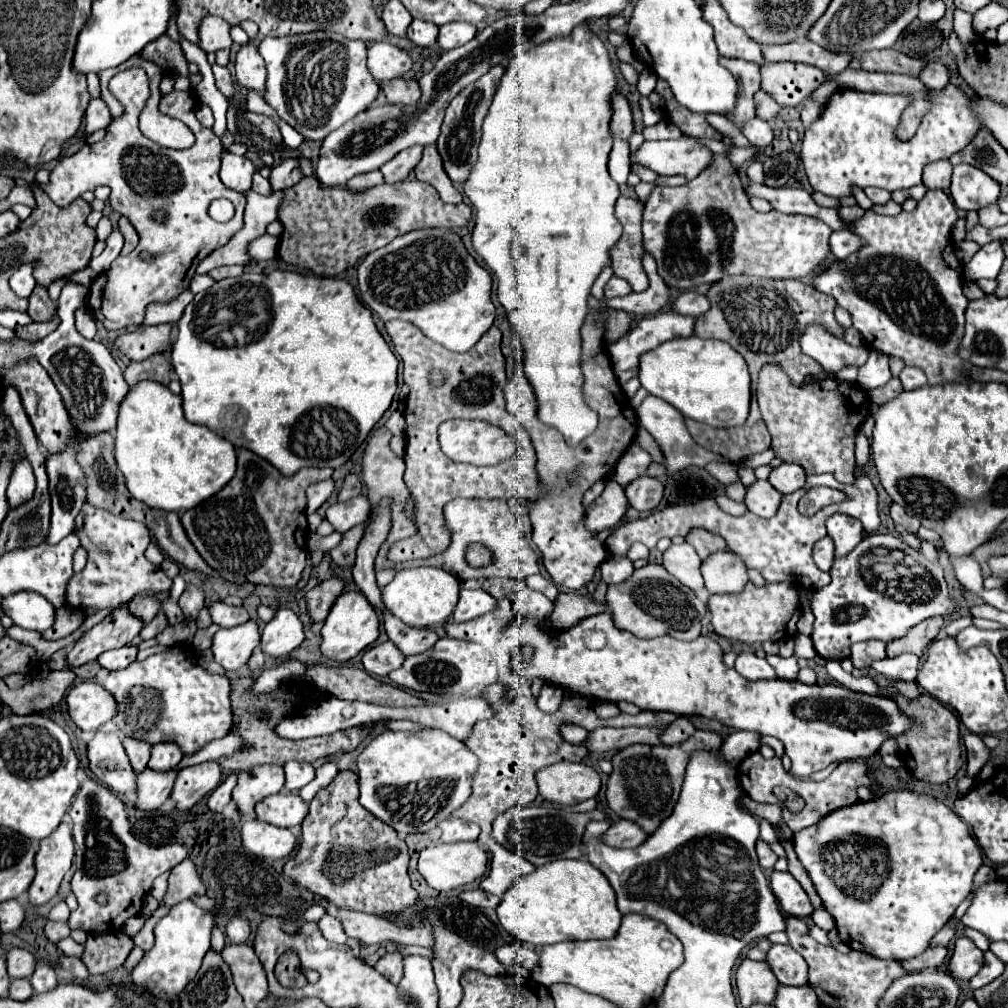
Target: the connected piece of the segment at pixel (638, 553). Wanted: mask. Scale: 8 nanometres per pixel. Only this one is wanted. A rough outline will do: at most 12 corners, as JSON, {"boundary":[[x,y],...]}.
{"boundary":[[634,543],[627,556],[635,562],[647,559],[649,549],[641,543]]}

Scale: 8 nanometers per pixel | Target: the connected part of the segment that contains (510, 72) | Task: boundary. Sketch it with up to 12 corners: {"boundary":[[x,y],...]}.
{"boundary":[[607,49],[513,57],[463,185],[541,423],[621,237]]}

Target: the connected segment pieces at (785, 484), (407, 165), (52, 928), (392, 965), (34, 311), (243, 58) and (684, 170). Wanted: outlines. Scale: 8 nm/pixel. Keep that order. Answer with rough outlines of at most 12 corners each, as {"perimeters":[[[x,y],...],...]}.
{"perimeters":[[[781,463],[767,479],[787,495],[805,485],[805,471],[795,463]],[[409,147],[381,167],[385,183],[405,181],[421,161],[421,147]],[[45,923],[45,937],[59,943],[69,937],[65,923]],[[385,953],[375,969],[399,983],[403,975],[403,955]],[[35,287],[29,297],[33,321],[49,321],[57,303],[45,287]],[[251,41],[237,51],[237,81],[245,89],[265,87],[265,61]],[[695,137],[645,141],[631,159],[691,181],[715,155]]]}

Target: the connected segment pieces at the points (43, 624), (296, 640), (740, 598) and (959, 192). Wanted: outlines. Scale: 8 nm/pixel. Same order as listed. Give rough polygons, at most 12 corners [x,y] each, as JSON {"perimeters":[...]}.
{"perimeters":[[[39,593],[5,597],[5,615],[23,629],[43,633],[55,607]],[[279,609],[265,625],[261,649],[289,657],[305,631],[291,609]],[[793,585],[711,595],[715,633],[741,643],[797,635]],[[957,165],[953,203],[979,211],[997,203],[1001,187],[973,165]]]}

